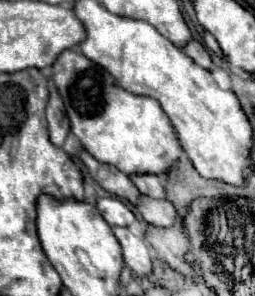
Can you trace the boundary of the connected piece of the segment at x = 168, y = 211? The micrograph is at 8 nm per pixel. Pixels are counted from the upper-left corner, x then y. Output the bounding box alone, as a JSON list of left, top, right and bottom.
[136,196,176,226]

